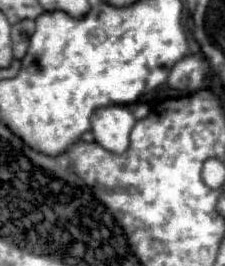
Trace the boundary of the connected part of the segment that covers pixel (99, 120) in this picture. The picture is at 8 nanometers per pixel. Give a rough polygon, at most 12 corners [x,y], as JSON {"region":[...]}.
{"region":[[126,106],[92,114],[96,142],[124,154],[136,118]]}

